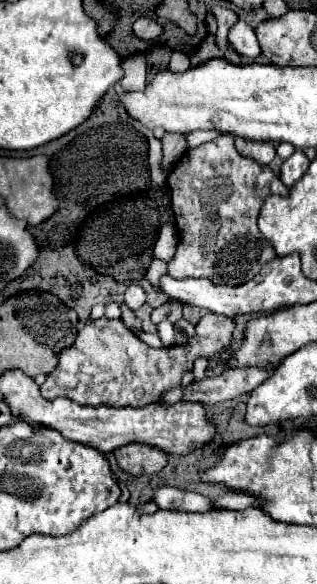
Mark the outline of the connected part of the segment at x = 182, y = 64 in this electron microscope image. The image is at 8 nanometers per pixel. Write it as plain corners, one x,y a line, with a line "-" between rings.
174,51
170,59
169,67
173,72
184,72
190,67
190,58
181,52

